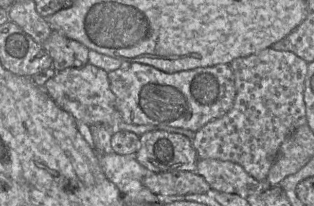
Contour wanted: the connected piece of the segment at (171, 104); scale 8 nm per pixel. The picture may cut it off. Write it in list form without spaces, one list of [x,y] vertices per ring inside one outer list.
[[[122,62],[121,66],[108,72],[110,89],[115,95],[115,106],[124,122],[138,125],[166,125],[196,132],[208,122],[224,116],[234,105],[236,86],[229,64],[165,73],[142,63]]]

